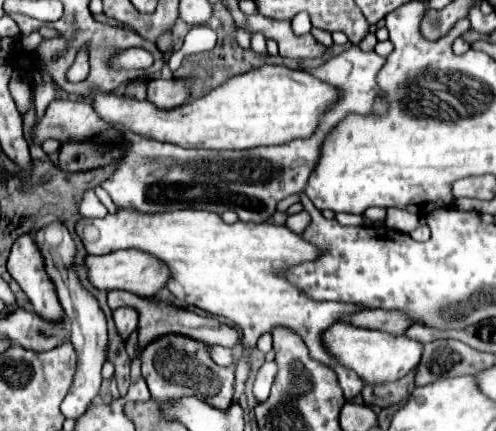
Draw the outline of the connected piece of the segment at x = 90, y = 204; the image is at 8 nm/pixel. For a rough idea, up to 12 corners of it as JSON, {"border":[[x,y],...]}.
{"border":[[93,189],[79,205],[83,218],[102,218],[108,211]]}

